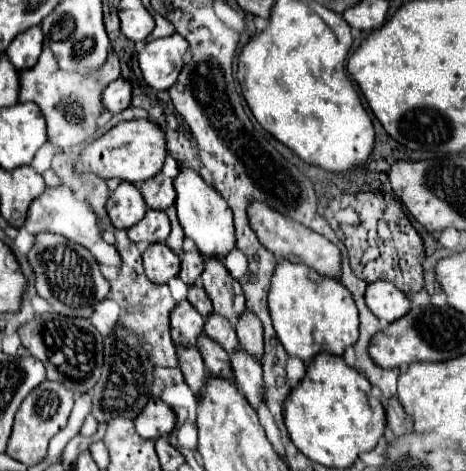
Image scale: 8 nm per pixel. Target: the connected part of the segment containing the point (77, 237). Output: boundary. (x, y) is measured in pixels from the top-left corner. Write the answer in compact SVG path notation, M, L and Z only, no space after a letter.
M67 186L47 188L39 198L35 198L29 206L29 214L27 214L23 228L31 234L53 232L53 234L59 234L63 238L69 238L71 242L85 246L97 258L97 262L101 262L101 264L107 264L107 266L119 266L121 264L121 258L119 258L119 252L115 250L115 246L107 244L101 238L99 226L97 226L97 216L91 210L91 206L83 200L77 200L75 194Z

